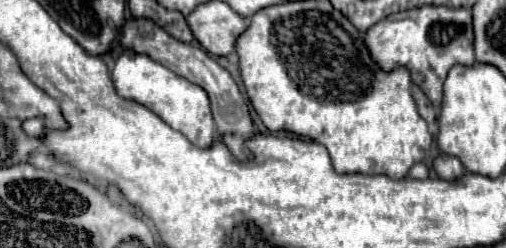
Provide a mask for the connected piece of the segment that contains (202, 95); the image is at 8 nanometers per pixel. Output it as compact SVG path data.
M126 49L114 69L112 69L112 81L124 99L134 99L136 103L146 105L150 111L154 111L160 119L164 119L172 129L184 133L194 145L198 147L210 147L214 141L214 121L210 113L210 101L202 87L190 83L188 79L176 75L174 71L166 69L164 65L152 61L148 55L134 53Z

